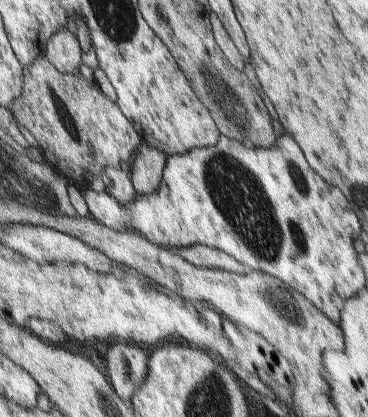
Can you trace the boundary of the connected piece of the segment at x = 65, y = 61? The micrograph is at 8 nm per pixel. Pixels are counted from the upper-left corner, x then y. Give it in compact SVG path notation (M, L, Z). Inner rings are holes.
M64 27L49 42L46 56L60 72L76 73L82 62L82 52L74 34Z

